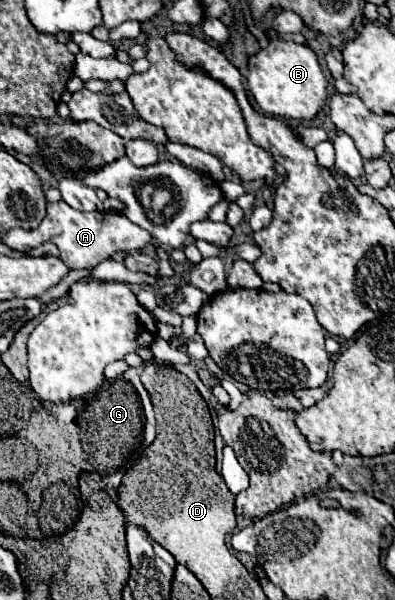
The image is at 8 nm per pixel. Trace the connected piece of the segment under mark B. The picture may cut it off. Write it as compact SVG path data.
M270 40L266 48L250 56L248 68L248 88L266 114L288 116L292 120L304 122L312 120L324 106L324 90L328 88L328 80L312 48L296 42Z

